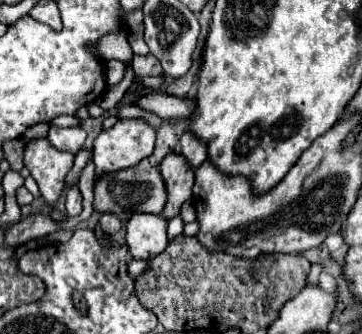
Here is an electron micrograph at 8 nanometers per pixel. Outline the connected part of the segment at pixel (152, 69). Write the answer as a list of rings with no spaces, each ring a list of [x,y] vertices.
[[[134,55],[132,57],[132,69],[140,77],[160,75],[162,73],[162,67],[160,67],[160,63],[154,55]]]

